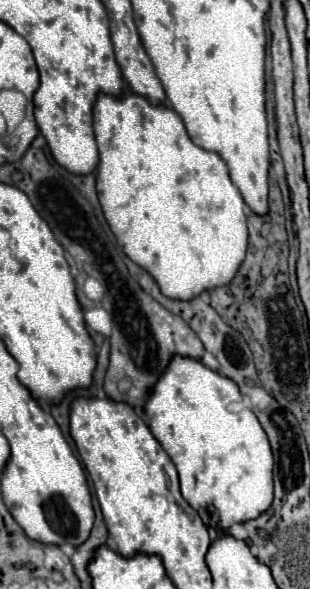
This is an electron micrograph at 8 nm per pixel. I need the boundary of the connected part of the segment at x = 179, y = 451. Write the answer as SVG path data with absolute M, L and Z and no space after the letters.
M174 357L172 365L164 371L164 377L160 377L156 389L152 389L146 403L146 417L150 421L150 429L178 469L182 497L200 515L206 527L222 531L228 531L236 523L246 523L250 519L260 517L272 505L274 497L274 459L268 445L268 437L256 421L256 415L246 405L238 405L240 401L242 393L234 381L228 381L228 377L214 373L202 361Z

